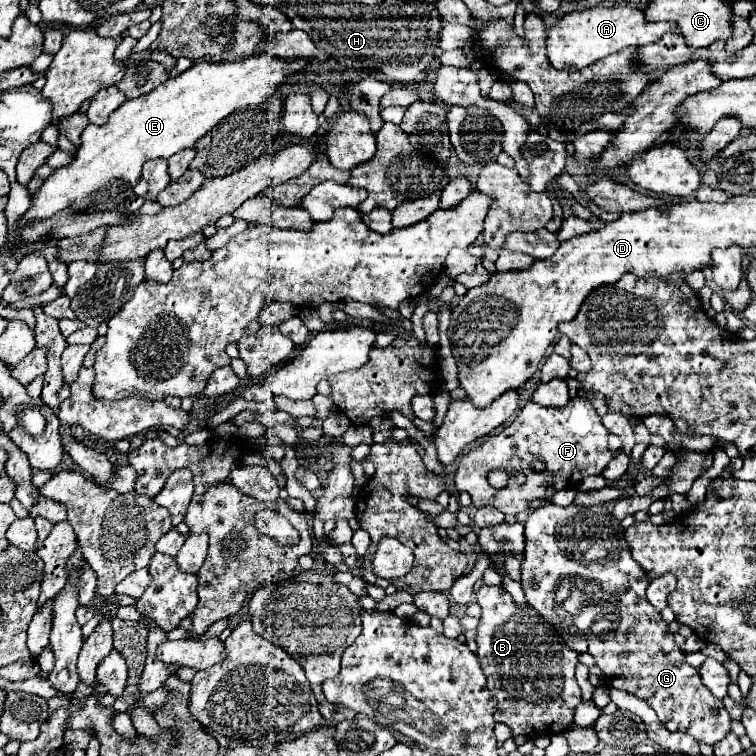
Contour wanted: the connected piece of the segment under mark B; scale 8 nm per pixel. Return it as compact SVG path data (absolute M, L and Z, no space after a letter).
M481 586L475 594L483 610L477 626L477 658L487 676L487 686L491 686L491 694L497 698L495 722L507 724L515 736L549 736L565 732L573 724L575 708L581 702L581 688L575 682L579 654L563 644L555 628L549 626L545 618L539 618L531 606L517 606L503 586Z

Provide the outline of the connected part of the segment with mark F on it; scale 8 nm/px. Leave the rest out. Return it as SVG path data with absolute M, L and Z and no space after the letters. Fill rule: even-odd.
M571 398L567 406L563 408L543 408L535 402L527 402L519 414L515 416L515 420L505 426L499 434L493 434L489 438L485 438L481 444L477 446L471 446L467 448L463 454L461 454L461 462L459 462L459 468L455 472L455 480L457 480L457 490L459 492L469 492L471 494L471 500L477 508L481 506L493 506L497 510L501 510L503 514L521 514L521 512L529 512L529 504L533 500L539 500L539 498L547 498L547 496L553 496L557 490L563 490L563 488L575 488L575 484L579 484L583 478L587 476L593 476L593 474L601 474L601 470L609 464L611 460L611 450L607 448L607 428L601 424L601 416L595 412L595 408L591 406L591 402L587 398ZM517 456L521 458L521 464L523 464L523 474L527 476L525 482L517 482L513 476L515 476L515 470L511 470L511 478L509 478L509 484L503 488L503 490L495 490L489 482L487 482L487 474L489 470L497 468L497 466L509 466L509 460ZM535 460L543 460L545 462L545 470L541 472L533 472L529 466L531 462Z

